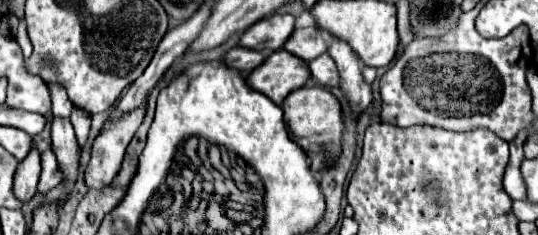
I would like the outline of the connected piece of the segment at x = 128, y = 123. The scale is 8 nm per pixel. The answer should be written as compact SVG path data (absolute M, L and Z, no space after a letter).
M144 106L108 126L92 144L92 158L84 172L88 190L104 190L120 172L128 142L144 118Z

